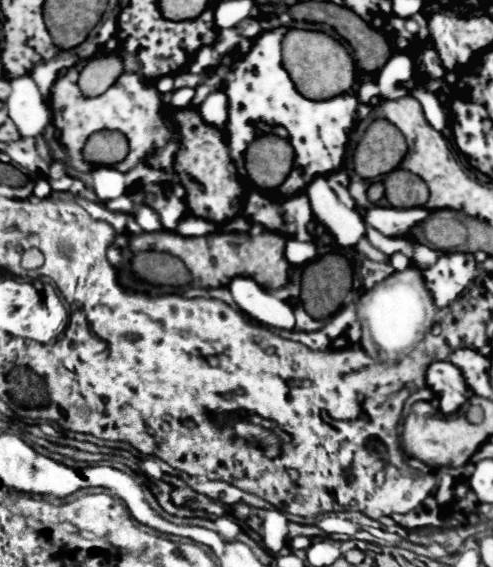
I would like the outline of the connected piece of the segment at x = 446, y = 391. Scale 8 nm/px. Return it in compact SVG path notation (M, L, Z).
M432 362L426 370L426 384L434 392L440 402L440 410L444 414L456 412L466 400L466 382L462 380L462 372L454 368L454 364Z

